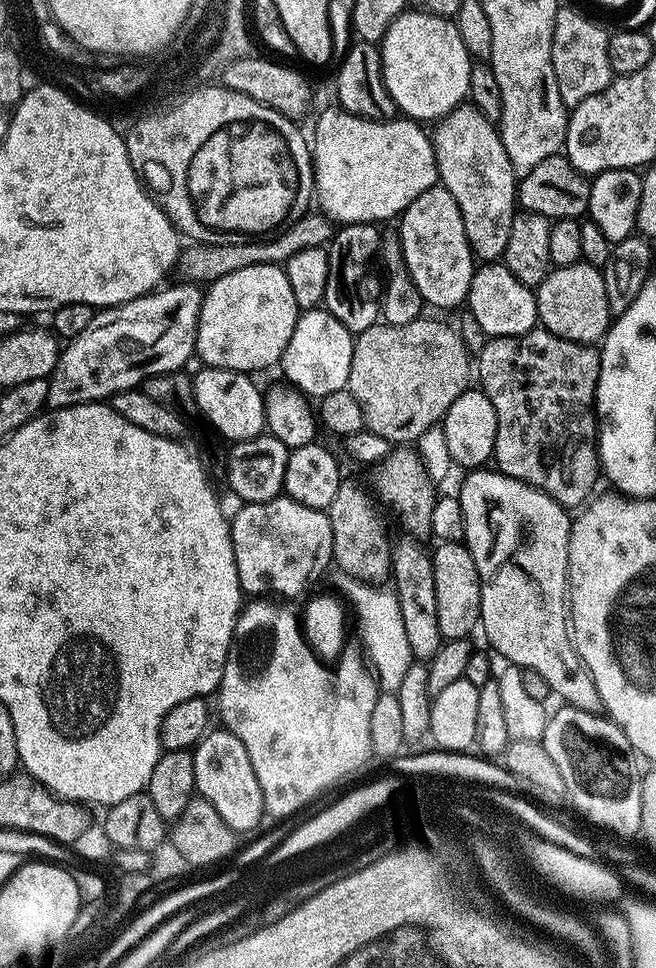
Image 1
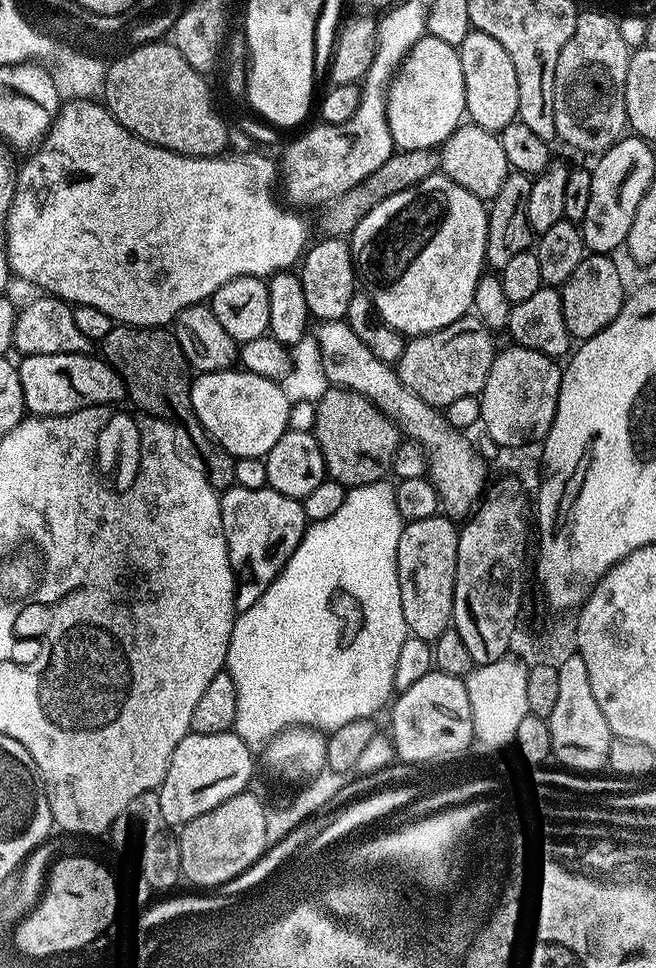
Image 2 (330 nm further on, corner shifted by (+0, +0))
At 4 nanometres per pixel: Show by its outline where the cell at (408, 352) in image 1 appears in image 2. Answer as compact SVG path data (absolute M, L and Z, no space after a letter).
M476 315L463 316L450 322L450 326L442 326L442 330L411 337L395 365L396 372L422 402L433 408L446 409L458 398L480 395L490 374L492 360L498 353L497 346L492 345L492 336L493 333Z

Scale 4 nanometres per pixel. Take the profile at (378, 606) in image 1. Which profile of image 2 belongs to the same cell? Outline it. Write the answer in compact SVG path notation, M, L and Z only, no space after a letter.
M376 480L373 484L363 484L357 488L347 489L338 514L325 520L309 523L304 529L304 536L299 546L286 562L284 569L274 578L266 594L262 594L262 598L258 598L258 602L254 602L250 610L237 615L234 630L230 634L226 671L234 678L234 686L238 690L238 714L234 731L248 743L249 748L259 749L276 732L287 729L289 726L319 726L321 729L331 730L346 726L346 722L375 717L375 712L384 703L387 705L393 699L394 666L398 663L398 653L402 651L402 642L406 642L410 634L406 626L406 618L402 614L402 594L396 573L398 538L404 526L405 521L401 520L398 514L396 490L391 483L388 485L388 482L384 480Z

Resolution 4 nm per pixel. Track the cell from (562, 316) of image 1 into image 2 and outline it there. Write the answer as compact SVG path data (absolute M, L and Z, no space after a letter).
M608 254L585 255L574 274L570 274L570 278L559 289L562 318L573 341L583 342L597 336L602 329L610 326L610 322L614 322L614 318L618 318L622 310L626 299L624 280L612 259Z

